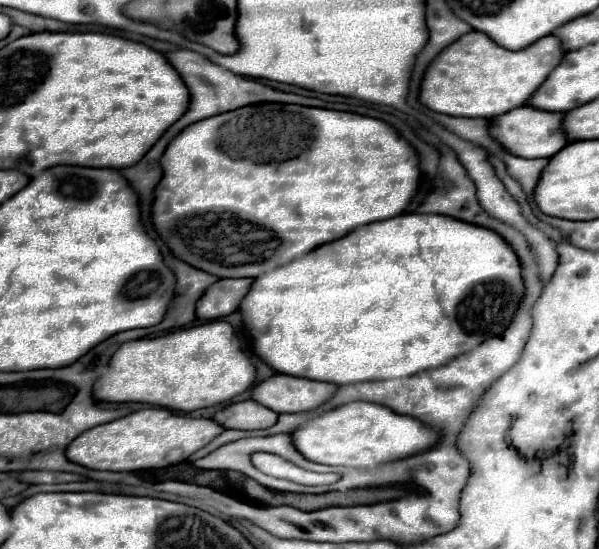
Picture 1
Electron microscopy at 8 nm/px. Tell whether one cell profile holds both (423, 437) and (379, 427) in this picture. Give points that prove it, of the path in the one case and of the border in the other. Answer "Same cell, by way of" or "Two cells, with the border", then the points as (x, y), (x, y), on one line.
Same cell, by way of (388, 425)

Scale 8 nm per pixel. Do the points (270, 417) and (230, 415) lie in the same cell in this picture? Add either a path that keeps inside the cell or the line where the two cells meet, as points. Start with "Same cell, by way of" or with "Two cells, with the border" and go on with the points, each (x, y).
Same cell, by way of (250, 417)

